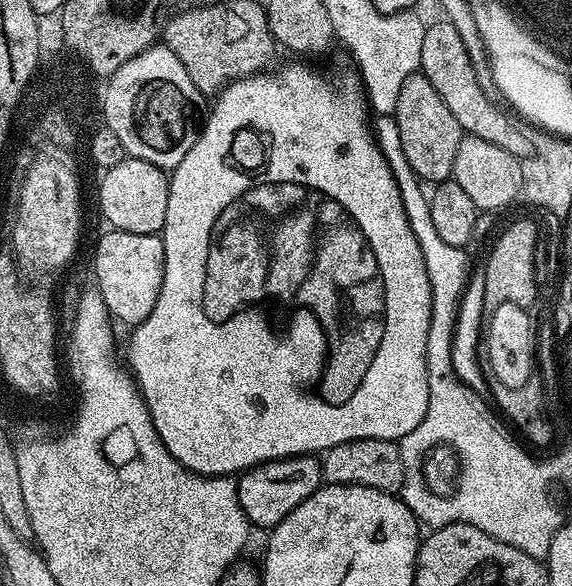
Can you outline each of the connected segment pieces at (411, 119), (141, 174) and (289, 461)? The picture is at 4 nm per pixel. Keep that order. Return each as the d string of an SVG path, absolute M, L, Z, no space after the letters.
M417 71L402 82L394 115L398 122L398 138L402 138L402 151L406 154L406 162L410 162L410 170L432 186L449 179L458 146L466 133L458 126L458 118L450 114L446 102L442 102L442 94L430 86L430 78L426 78L423 72Z
M126 158L122 162L118 162L118 166L107 169L103 176L104 181L100 184L100 212L112 223L109 225L113 229L130 234L150 234L151 236L163 233L169 182L165 169L154 166L150 162Z
M315 455L287 456L285 460L271 460L248 469L236 480L238 502L246 514L249 525L265 530L275 528L294 506L302 506L310 494L314 494L321 486L324 475L320 469L320 460Z

